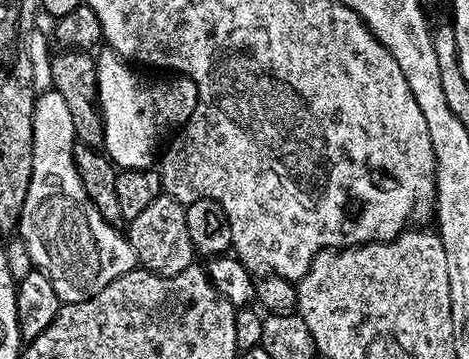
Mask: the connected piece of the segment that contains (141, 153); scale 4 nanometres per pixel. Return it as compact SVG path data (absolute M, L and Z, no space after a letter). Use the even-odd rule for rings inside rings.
M103 51L97 59L97 80L101 90L101 111L105 114L104 150L120 170L150 170L158 158L157 146L161 138L172 127L183 128L194 116L198 108L198 87L184 77L178 78L178 83L157 83L152 87L116 52Z

